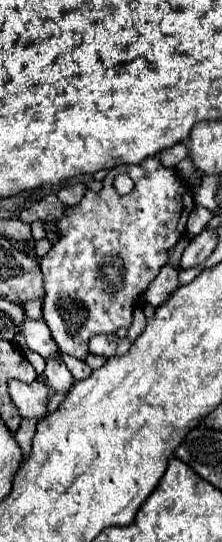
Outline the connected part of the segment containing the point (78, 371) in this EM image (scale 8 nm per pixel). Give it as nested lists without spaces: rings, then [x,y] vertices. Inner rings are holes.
[[[62,355],[62,359],[64,359],[64,363],[68,365],[68,369],[70,369],[70,373],[74,375],[76,381],[78,381],[78,379],[86,379],[86,377],[92,373],[92,369],[90,369],[84,361],[80,361],[80,359],[76,359],[76,357]]]

